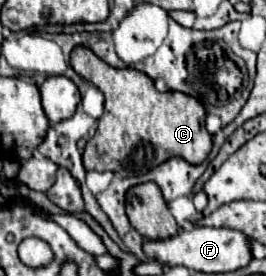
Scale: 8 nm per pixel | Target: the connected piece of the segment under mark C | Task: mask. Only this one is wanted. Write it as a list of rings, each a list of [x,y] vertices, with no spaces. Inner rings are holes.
[[[76,47],[70,55],[72,69],[86,81],[94,83],[104,95],[104,113],[98,119],[94,137],[86,143],[82,163],[94,171],[122,173],[124,177],[144,175],[170,157],[182,157],[190,165],[200,165],[212,149],[212,137],[204,127],[206,111],[202,103],[184,93],[160,93],[154,81],[136,69],[114,69],[104,65],[88,47]],[[140,143],[140,173],[138,173]]]

